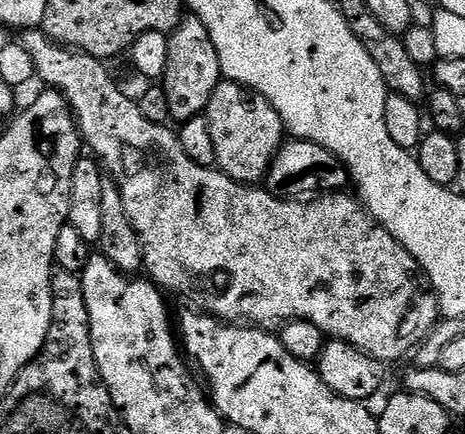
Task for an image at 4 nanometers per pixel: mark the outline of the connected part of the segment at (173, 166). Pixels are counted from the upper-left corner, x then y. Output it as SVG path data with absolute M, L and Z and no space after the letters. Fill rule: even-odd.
M26 29L21 32L20 41L28 53L32 53L34 58L34 70L39 80L46 82L45 86L55 89L70 102L70 110L74 112L74 118L78 120L78 129L84 140L85 146L90 147L96 156L99 164L107 172L118 175L118 183L122 204L136 229L136 233L142 242L142 261L149 278L153 280L159 288L167 292L179 291L182 295L187 295L191 299L191 304L197 305L203 312L209 313L223 321L237 321L239 324L257 325L263 329L273 328L283 321L291 319L306 319L312 325L316 325L330 339L342 339L345 343L351 343L356 349L360 349L373 359L380 359L383 363L393 364L393 359L402 359L411 354L418 344L426 338L426 334L433 329L440 318L440 308L438 296L433 287L430 286L430 279L426 276L418 260L392 237L381 225L370 216L370 212L362 206L361 202L353 194L347 193L326 193L321 197L310 197L303 201L297 199L281 199L278 195L273 195L268 189L263 189L258 185L247 185L238 183L214 167L205 167L188 157L184 153L182 143L178 140L177 134L169 126L153 123L144 117L144 113L139 109L137 102L129 99L124 92L118 88L116 80L110 76L110 71L103 60L86 55L83 51L71 49L61 43L55 43L41 29Z

